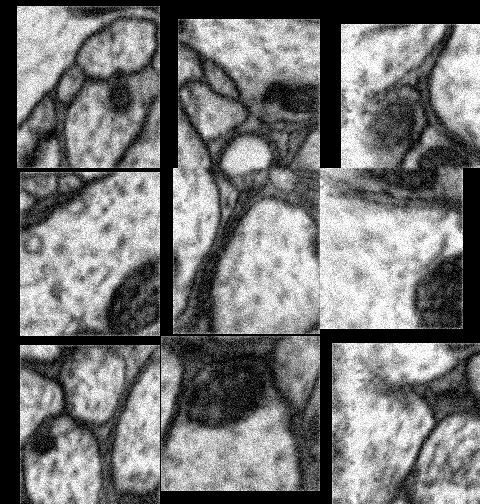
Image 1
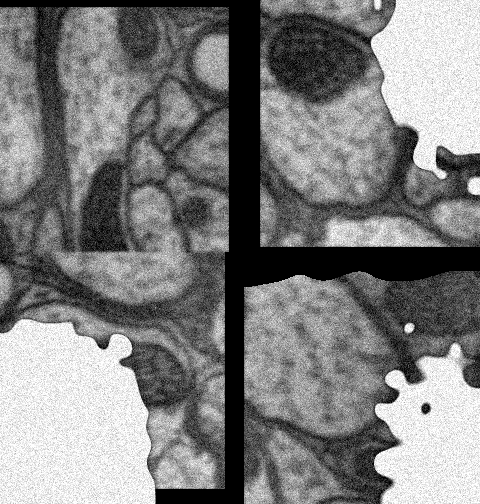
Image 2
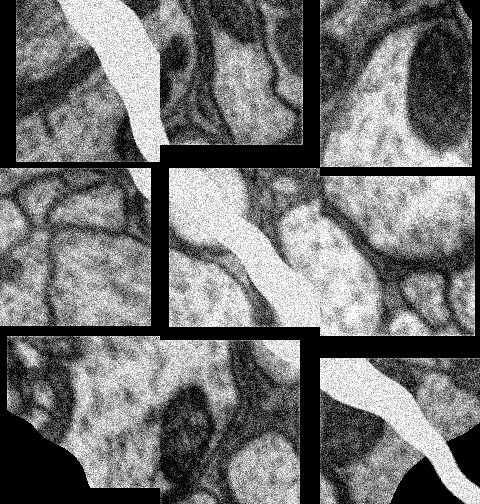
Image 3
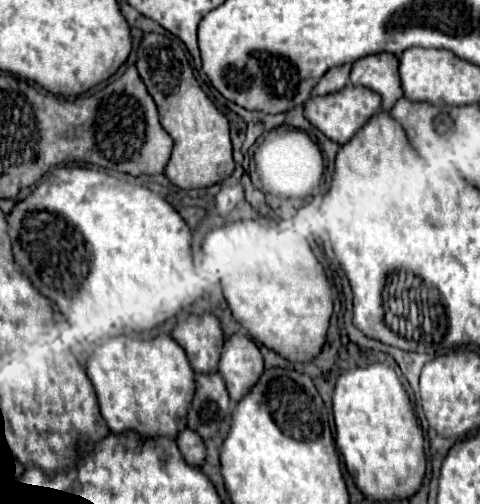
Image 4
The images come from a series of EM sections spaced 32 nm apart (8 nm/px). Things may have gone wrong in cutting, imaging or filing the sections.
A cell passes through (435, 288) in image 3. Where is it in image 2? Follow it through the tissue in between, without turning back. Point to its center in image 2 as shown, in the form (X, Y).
(423, 179)

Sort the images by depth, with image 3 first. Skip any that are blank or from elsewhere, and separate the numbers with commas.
3, 4, 1, 2

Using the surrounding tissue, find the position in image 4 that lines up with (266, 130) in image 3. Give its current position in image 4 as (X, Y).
(198, 169)

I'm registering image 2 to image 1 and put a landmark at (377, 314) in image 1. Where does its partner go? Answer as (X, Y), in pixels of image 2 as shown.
(360, 130)

